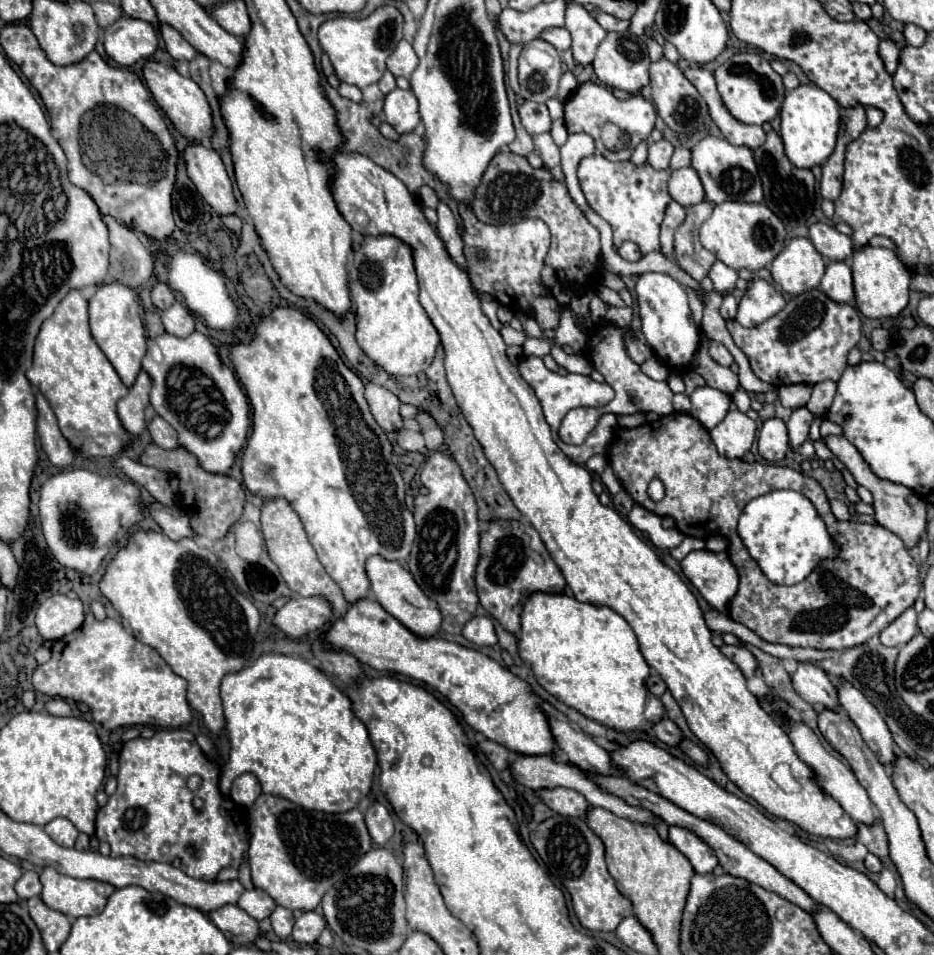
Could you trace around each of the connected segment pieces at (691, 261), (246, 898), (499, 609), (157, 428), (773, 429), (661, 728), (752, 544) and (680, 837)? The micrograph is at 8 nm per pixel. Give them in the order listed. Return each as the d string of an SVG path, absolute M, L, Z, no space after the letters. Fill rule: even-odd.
M701 201L693 207L687 207L687 219L675 233L675 261L695 281L707 277L707 271L715 263L715 255L711 255L699 243L699 227L711 215L713 207L715 205L709 201Z
M261 889L245 891L245 893L239 897L237 905L239 905L243 911L247 911L253 919L257 919L257 921L269 917L269 915L273 913L273 909L277 907L275 901L273 901L265 891L261 891Z
M495 521L485 533L481 533L481 559L475 581L483 609L513 635L521 629L521 609L531 593L565 591L565 579L549 557L539 533L531 525L523 527L519 521Z
M159 415L153 417L153 421L149 423L149 433L153 437L153 443L159 445L161 449L177 449L181 447L177 441L177 431Z
M769 419L763 423L759 431L759 455L767 459L769 463L781 461L785 453L789 451L789 439L787 439L787 427L781 419Z
M663 717L659 723L655 723L653 733L655 733L663 743L667 743L669 747L679 747L679 743L683 741L681 729L679 729L671 719L667 719L667 717Z
M771 491L749 501L739 517L737 533L765 577L775 585L803 581L821 559L835 557L837 551L811 501L795 491Z
M669 827L669 843L675 845L693 865L695 873L699 875L707 875L713 873L713 869L717 867L717 857L711 851L711 847L707 847L697 835L691 835L691 831L683 831L683 827Z

